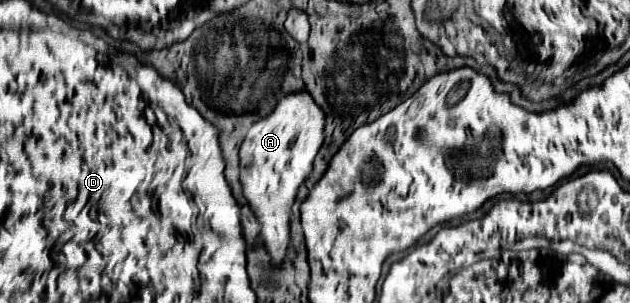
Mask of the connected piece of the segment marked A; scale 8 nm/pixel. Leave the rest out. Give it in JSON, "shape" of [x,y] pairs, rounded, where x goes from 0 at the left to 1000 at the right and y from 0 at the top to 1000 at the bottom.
{"shape":[[[470,300],[448,320],[438,360],[406,399],[381,485],[381,591],[387,650],[403,703],[432,868],[448,868],[460,802],[460,703],[473,617],[495,564],[495,531],[514,465],[514,366],[489,307]]]}

